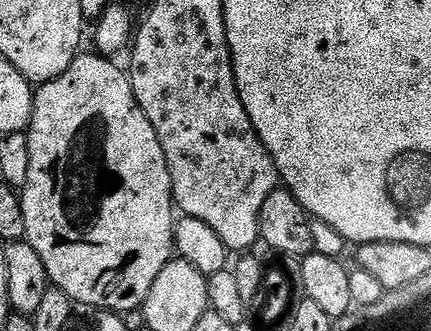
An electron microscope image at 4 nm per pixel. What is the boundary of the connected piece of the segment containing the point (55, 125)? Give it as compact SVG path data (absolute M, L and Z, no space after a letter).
M91 52L92 54L85 53L76 56L73 64L62 75L55 77L52 81L42 82L34 90L35 106L31 112L31 124L26 130L27 142L29 143L29 171L27 172L27 182L21 187L24 227L31 233L52 233L55 236L55 245L59 248L59 261L61 264L67 265L68 274L52 272L49 281L54 288L65 291L68 297L76 302L88 301L89 304L103 309L99 311L126 315L125 313L131 313L134 309L135 312L142 310L145 299L149 295L153 283L157 280L157 275L161 275L163 268L173 259L173 254L176 252L177 206L175 198L171 196L171 172L167 166L165 151L157 139L157 131L153 127L153 123L149 123L149 119L133 95L130 76L124 70L122 73L111 62L114 60L103 55L96 55L94 52Z

